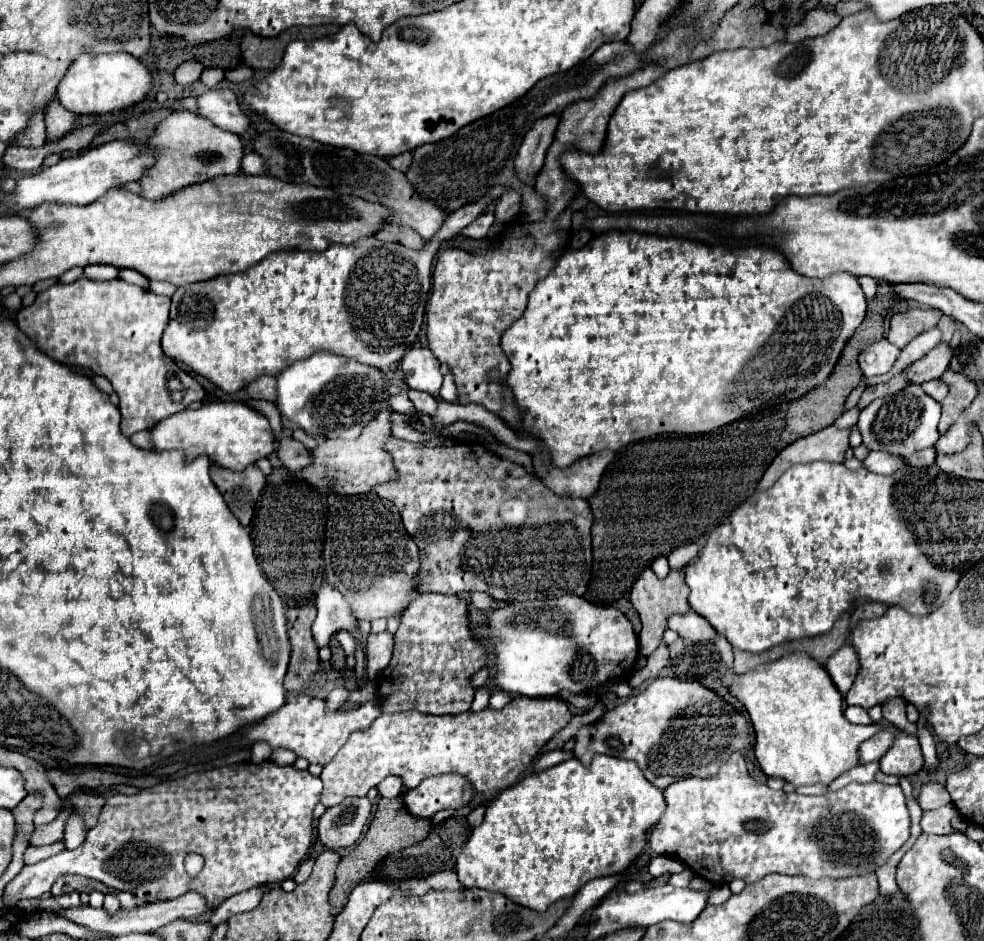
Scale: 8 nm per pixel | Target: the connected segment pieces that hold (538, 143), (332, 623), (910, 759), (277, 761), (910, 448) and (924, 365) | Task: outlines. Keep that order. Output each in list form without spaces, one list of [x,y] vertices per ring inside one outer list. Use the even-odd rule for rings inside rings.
[[[544,117],[536,121],[536,125],[526,133],[520,145],[520,153],[516,157],[516,173],[520,181],[542,169],[546,151],[554,139],[556,125],[558,125],[558,117]]]
[[[328,583],[322,585],[316,597],[316,609],[318,609],[318,615],[312,625],[312,633],[314,633],[314,641],[318,647],[326,647],[330,635],[340,629],[352,631],[354,637],[358,637],[358,621],[348,609],[346,599]]]
[[[900,733],[888,753],[880,759],[880,771],[888,775],[898,775],[898,777],[910,777],[916,775],[924,767],[920,743],[916,735]]]
[[[276,749],[272,755],[270,755],[270,761],[274,763],[274,765],[278,765],[278,767],[288,767],[288,765],[292,765],[294,761],[296,761],[296,757],[294,757],[294,753],[290,753],[290,751],[286,751],[286,749]]]
[[[910,385],[892,397],[880,397],[872,401],[868,409],[862,409],[856,425],[862,433],[864,445],[870,451],[888,451],[898,457],[910,457],[916,451],[934,447],[934,443],[940,437],[938,421],[940,421],[940,405],[936,405],[936,401],[928,397],[920,385]]]
[[[950,343],[936,345],[928,355],[924,355],[912,365],[912,369],[908,371],[910,383],[924,383],[940,377],[948,369],[952,353],[954,353],[954,347],[950,347]]]

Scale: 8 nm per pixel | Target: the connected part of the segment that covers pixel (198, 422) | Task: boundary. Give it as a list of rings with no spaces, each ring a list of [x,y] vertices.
[[[216,401],[210,405],[202,405],[200,409],[180,411],[156,423],[150,429],[152,451],[184,451],[186,463],[196,459],[198,455],[208,455],[210,461],[228,467],[232,471],[240,471],[246,465],[254,463],[260,457],[268,457],[274,451],[274,437],[270,431],[270,423],[264,415],[246,407],[244,403],[224,403]]]

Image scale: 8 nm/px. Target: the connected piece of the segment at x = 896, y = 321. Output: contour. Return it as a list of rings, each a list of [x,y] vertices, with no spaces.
[[[908,309],[906,313],[898,313],[890,321],[890,331],[888,331],[886,339],[902,349],[920,333],[934,329],[938,325],[940,317],[942,317],[942,313],[936,309],[926,309],[926,311],[924,309]]]

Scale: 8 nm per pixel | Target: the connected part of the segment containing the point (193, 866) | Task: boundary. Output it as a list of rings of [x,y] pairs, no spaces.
[[[190,853],[185,857],[185,869],[190,876],[196,876],[204,866],[204,859],[201,855]]]

